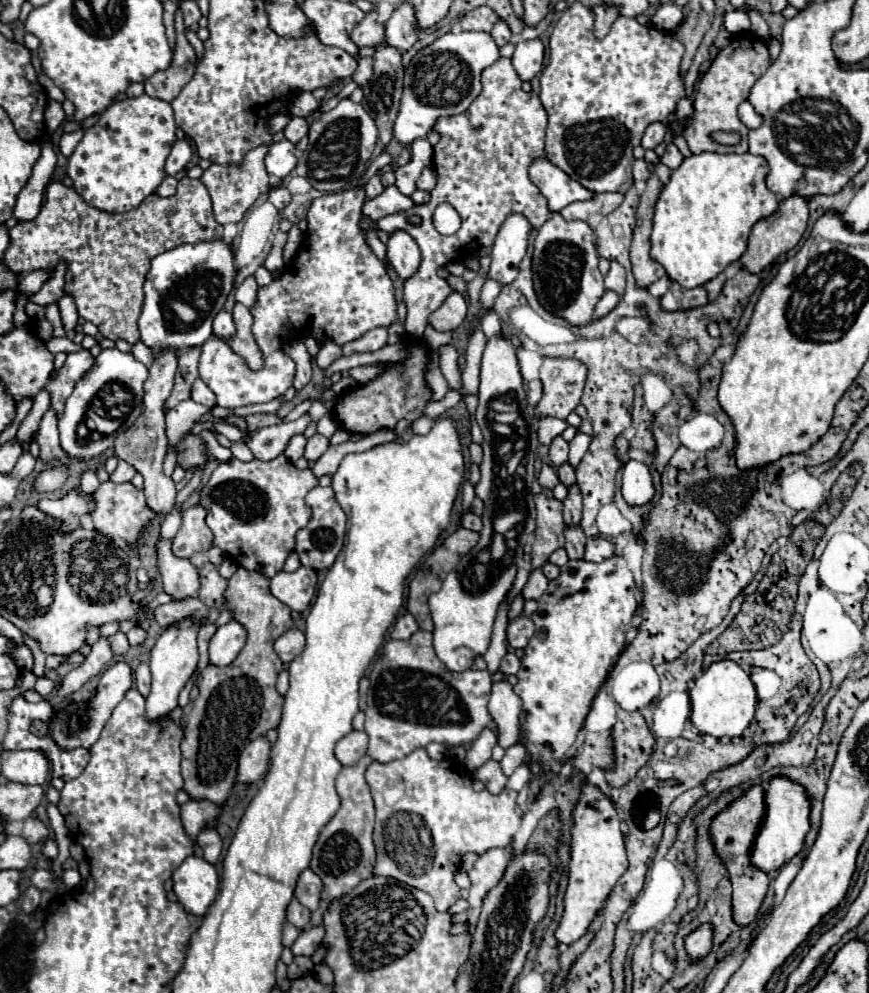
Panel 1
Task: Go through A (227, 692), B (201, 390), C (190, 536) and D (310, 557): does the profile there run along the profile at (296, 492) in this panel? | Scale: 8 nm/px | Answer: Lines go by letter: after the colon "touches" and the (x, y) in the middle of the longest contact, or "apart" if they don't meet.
A: touches (255, 571)
B: apart
C: touches (207, 524)
D: touches (309, 520)

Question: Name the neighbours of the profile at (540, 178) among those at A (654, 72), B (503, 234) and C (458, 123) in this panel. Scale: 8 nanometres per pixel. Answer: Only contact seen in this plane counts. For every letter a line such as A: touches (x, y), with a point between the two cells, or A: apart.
A: touches (569, 175)
B: apart
C: touches (537, 186)

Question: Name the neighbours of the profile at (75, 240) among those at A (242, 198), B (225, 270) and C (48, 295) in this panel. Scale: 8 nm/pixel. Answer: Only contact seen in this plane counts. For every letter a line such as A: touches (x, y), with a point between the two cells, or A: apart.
A: touches (211, 203)
B: touches (149, 272)
C: touches (64, 274)

